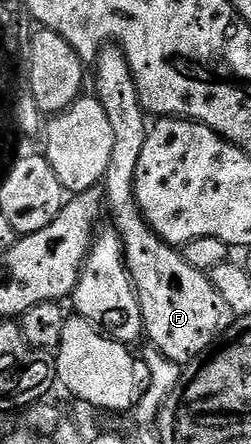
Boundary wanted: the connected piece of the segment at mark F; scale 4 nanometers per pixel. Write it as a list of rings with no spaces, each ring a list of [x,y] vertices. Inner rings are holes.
[[[107,45],[102,48],[102,52],[98,54],[96,60],[98,66],[98,80],[95,81],[94,87],[96,90],[96,97],[100,101],[100,105],[104,105],[104,113],[108,113],[108,121],[112,125],[112,158],[108,160],[108,173],[104,180],[104,203],[108,208],[108,215],[110,211],[110,219],[112,222],[113,230],[118,233],[118,240],[122,242],[122,258],[126,261],[126,270],[130,273],[130,279],[134,282],[134,292],[138,294],[140,301],[140,313],[142,314],[142,330],[145,338],[148,340],[149,346],[155,347],[160,353],[164,353],[164,357],[168,357],[172,362],[179,365],[189,365],[193,359],[198,358],[199,355],[204,354],[208,348],[214,346],[218,342],[223,331],[230,326],[232,322],[232,312],[229,305],[224,301],[224,297],[214,287],[214,280],[209,274],[200,269],[192,269],[192,265],[188,265],[188,261],[182,256],[181,250],[177,247],[172,247],[170,244],[164,242],[158,234],[153,231],[148,225],[148,221],[142,216],[140,205],[136,201],[136,165],[140,165],[140,153],[144,153],[144,141],[146,140],[146,133],[148,130],[147,112],[142,110],[142,102],[140,101],[140,93],[138,86],[134,80],[132,69],[128,65],[128,57],[116,45]]]

